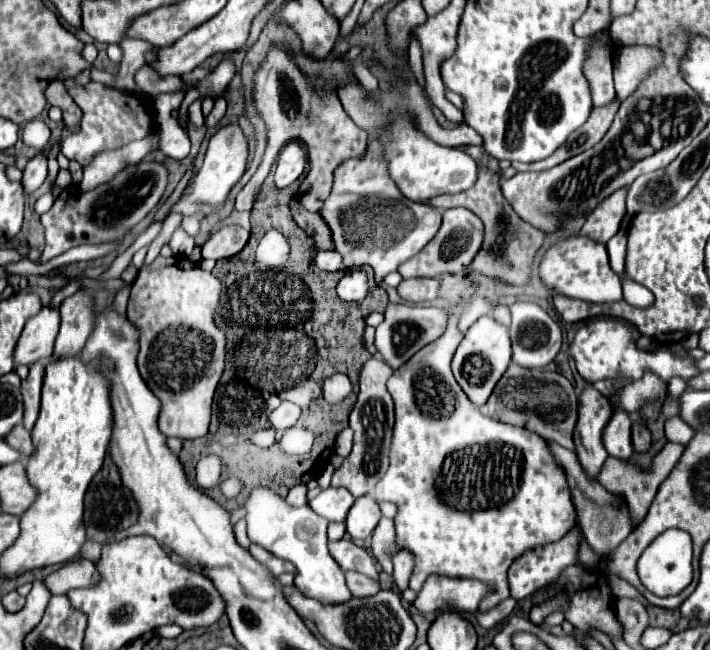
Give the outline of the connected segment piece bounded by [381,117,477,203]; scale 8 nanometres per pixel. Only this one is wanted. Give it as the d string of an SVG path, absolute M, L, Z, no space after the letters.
M399 117L385 133L385 137L381 137L381 145L385 149L385 159L389 161L389 173L393 181L411 201L427 203L431 197L443 193L467 191L477 181L477 165L471 157L467 157L467 153L437 145L403 117Z

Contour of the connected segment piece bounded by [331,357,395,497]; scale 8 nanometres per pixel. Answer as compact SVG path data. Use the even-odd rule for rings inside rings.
M377 357L367 359L359 373L359 395L349 415L349 427L353 429L353 451L345 459L341 469L333 473L331 479L333 487L347 487L347 491L351 491L353 497L371 493L389 467L389 447L391 447L395 415L393 415L393 401L385 383L391 377L391 373L393 373L391 367Z

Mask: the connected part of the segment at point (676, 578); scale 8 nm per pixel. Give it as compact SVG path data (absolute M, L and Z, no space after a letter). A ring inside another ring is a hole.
M678 528L668 529L643 551L643 555L641 555L639 563L637 563L637 575L639 575L641 583L651 593L655 593L659 597L677 595L683 587L687 587L691 583L691 575L693 575L691 557L693 557L691 535L687 531Z

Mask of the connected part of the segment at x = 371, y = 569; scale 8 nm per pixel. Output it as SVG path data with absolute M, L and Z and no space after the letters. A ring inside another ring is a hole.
M349 539L329 543L329 553L339 563L339 567L343 571L357 571L357 573L363 573L363 575L367 575L371 579L379 577L375 559L363 547L357 547Z

